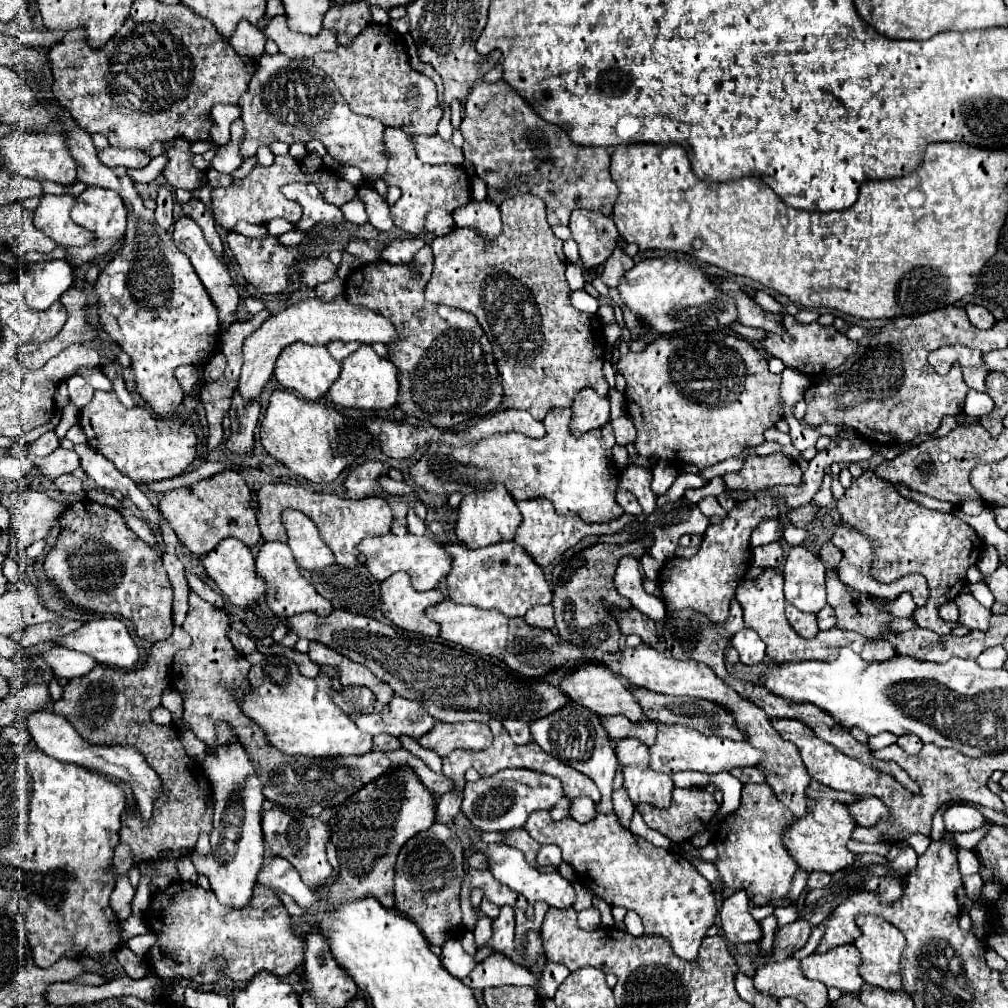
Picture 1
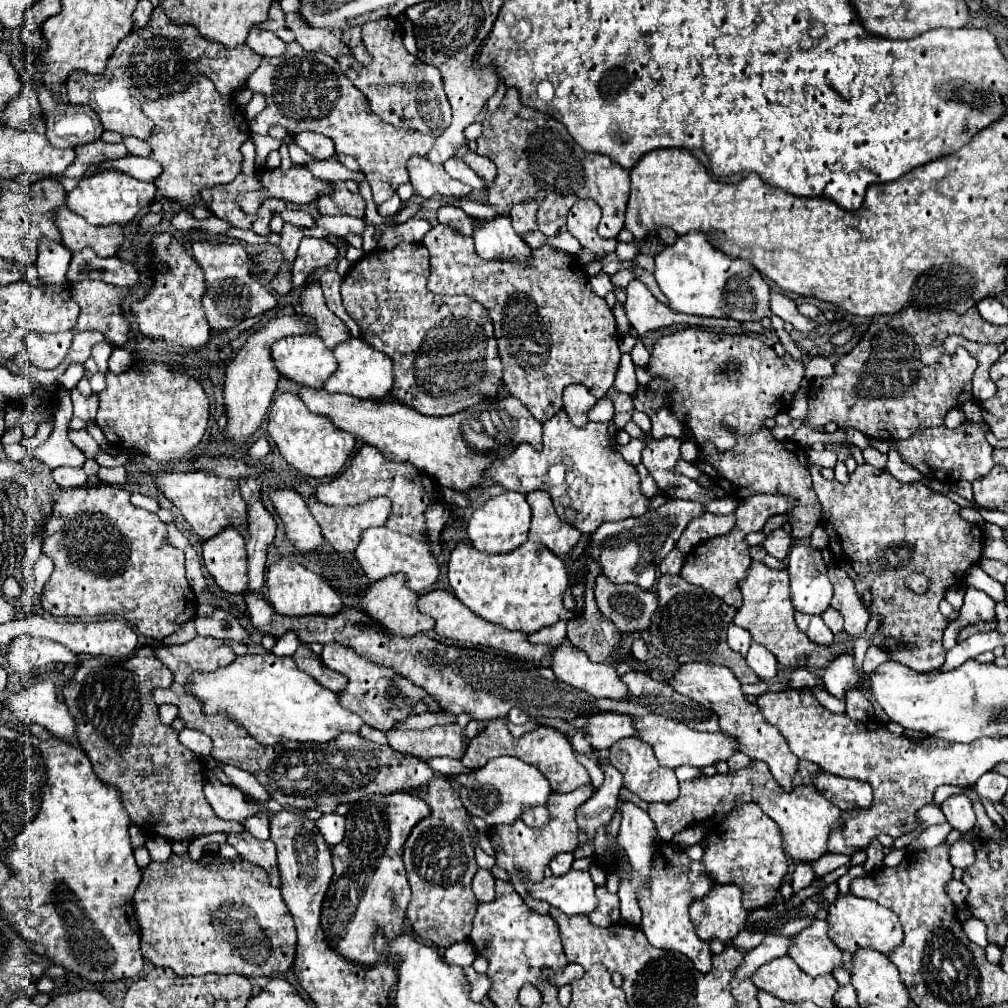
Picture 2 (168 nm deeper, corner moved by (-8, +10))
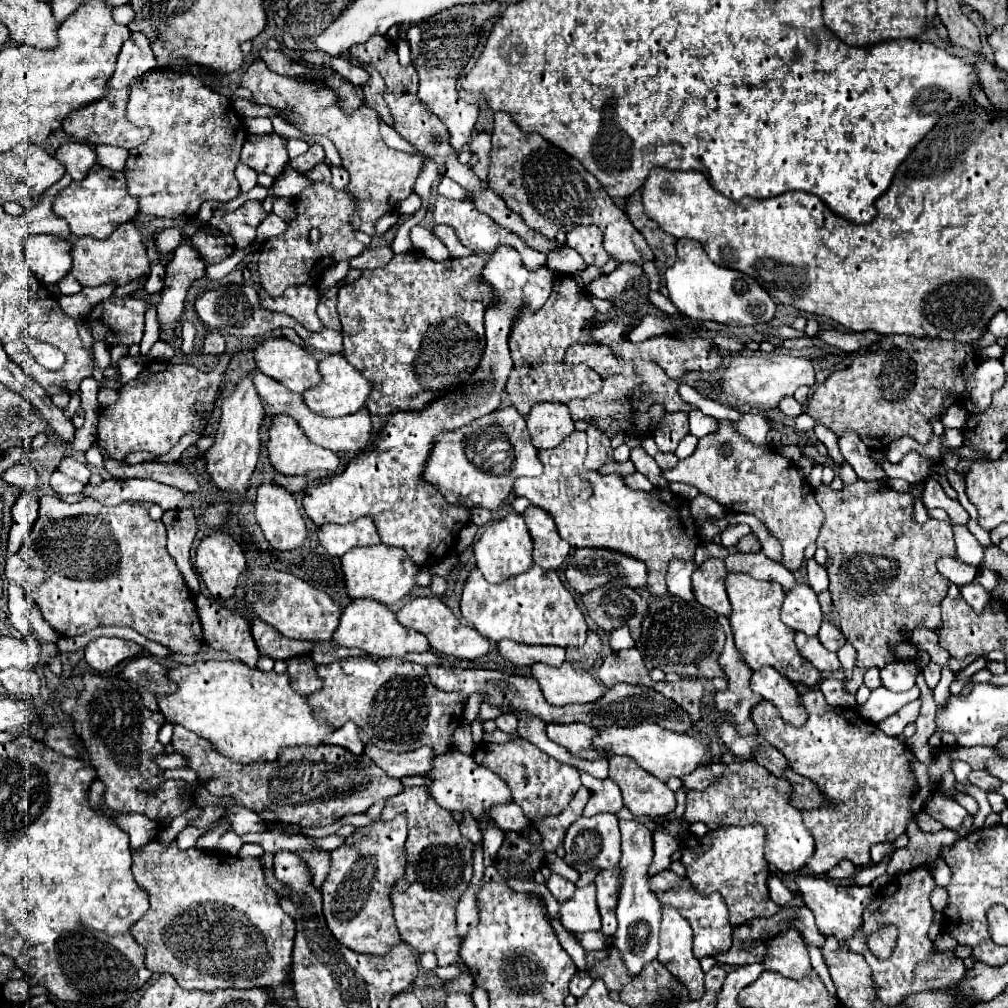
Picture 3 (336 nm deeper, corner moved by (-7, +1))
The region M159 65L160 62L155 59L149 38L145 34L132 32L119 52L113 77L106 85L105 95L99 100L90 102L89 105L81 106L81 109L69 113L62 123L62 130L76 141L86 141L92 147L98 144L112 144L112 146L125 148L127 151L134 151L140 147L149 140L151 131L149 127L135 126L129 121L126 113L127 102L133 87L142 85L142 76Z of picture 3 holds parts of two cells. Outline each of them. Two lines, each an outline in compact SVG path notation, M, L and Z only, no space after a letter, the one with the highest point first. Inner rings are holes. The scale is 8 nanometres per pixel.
M132 32L119 52L113 77L107 83L106 89L121 89L159 65L149 38L145 34Z
M137 77L121 89L106 89L105 95L99 100L90 102L89 105L81 106L81 109L69 113L62 123L62 130L76 141L86 141L92 147L98 144L112 144L112 146L125 148L127 151L134 151L149 140L151 133L149 127L139 127L132 124L126 113L130 92L133 87L140 87L140 85L142 85L142 77Z

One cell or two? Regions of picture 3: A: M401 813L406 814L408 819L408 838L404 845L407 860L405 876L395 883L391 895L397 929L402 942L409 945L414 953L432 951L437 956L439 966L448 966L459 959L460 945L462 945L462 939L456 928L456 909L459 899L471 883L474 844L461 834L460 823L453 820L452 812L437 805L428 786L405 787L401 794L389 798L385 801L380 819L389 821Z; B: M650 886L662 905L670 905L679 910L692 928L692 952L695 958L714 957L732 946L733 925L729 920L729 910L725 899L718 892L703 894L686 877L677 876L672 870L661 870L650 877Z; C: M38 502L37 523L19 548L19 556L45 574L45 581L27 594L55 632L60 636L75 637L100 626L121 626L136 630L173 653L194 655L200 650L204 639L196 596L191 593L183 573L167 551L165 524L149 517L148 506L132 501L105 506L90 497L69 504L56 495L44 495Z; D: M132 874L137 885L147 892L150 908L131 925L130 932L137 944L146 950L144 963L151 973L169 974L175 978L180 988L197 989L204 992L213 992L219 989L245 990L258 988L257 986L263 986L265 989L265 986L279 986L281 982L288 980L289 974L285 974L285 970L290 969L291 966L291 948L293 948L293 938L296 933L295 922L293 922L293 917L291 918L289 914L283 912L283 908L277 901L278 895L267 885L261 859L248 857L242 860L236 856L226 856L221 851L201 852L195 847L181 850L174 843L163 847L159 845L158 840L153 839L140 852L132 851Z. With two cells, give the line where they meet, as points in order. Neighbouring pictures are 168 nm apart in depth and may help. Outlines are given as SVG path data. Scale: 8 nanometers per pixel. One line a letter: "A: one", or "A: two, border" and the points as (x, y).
A: one
B: one
C: one
D: one

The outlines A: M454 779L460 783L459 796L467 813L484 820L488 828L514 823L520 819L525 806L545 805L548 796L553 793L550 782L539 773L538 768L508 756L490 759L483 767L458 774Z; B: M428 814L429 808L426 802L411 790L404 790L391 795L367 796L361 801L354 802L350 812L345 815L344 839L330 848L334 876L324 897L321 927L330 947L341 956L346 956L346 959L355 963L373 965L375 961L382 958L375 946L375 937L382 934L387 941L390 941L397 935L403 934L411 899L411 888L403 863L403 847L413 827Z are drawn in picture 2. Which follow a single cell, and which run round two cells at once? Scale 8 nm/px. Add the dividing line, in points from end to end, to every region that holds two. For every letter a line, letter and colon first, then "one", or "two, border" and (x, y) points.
A: one
B: one

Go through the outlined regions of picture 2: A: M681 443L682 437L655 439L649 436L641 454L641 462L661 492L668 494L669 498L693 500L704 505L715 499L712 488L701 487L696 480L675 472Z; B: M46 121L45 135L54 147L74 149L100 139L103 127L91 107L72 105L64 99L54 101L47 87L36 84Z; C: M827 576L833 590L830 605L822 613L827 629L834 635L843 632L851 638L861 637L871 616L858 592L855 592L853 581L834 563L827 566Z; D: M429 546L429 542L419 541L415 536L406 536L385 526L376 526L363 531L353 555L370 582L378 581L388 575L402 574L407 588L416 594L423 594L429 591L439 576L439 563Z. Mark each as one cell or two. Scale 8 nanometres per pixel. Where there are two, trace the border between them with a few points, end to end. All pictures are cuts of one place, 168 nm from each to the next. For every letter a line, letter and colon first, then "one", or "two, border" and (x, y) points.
A: one
B: one
C: two, border (829, 605), (841, 617), (843, 631)
D: one

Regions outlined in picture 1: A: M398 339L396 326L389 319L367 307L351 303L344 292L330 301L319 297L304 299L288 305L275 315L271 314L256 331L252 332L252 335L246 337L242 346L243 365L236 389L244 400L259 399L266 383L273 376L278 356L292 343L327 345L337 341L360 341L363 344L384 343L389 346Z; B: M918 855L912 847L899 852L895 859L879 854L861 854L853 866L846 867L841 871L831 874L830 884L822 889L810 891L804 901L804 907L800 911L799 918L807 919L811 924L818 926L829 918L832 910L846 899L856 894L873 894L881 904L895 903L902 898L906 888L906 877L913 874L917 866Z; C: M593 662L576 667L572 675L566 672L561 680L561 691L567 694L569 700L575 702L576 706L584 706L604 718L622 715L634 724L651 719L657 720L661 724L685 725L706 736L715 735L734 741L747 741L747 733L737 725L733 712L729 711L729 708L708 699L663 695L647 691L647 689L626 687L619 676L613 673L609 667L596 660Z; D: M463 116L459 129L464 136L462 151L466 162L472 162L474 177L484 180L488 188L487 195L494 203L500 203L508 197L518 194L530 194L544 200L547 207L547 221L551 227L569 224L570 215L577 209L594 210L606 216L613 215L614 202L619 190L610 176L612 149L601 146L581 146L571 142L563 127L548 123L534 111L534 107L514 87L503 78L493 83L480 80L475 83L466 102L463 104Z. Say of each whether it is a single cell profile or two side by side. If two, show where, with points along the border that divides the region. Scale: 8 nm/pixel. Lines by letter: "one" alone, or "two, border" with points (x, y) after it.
A: one
B: one
C: two, border (634, 687), (632, 689), (633, 695), (641, 705), (645, 718)
D: one

